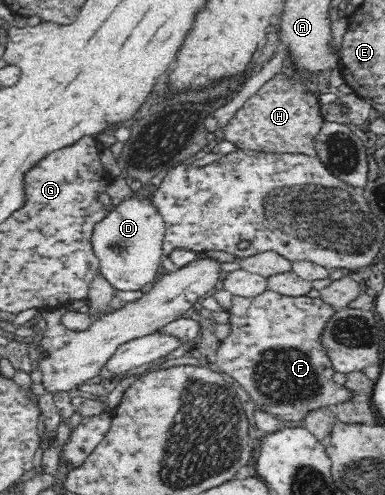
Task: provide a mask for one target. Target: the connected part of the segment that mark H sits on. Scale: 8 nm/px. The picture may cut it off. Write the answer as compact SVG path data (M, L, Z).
M276 73L236 110L221 134L240 150L317 156L313 142L324 121L318 101L312 86L306 87L286 73Z

